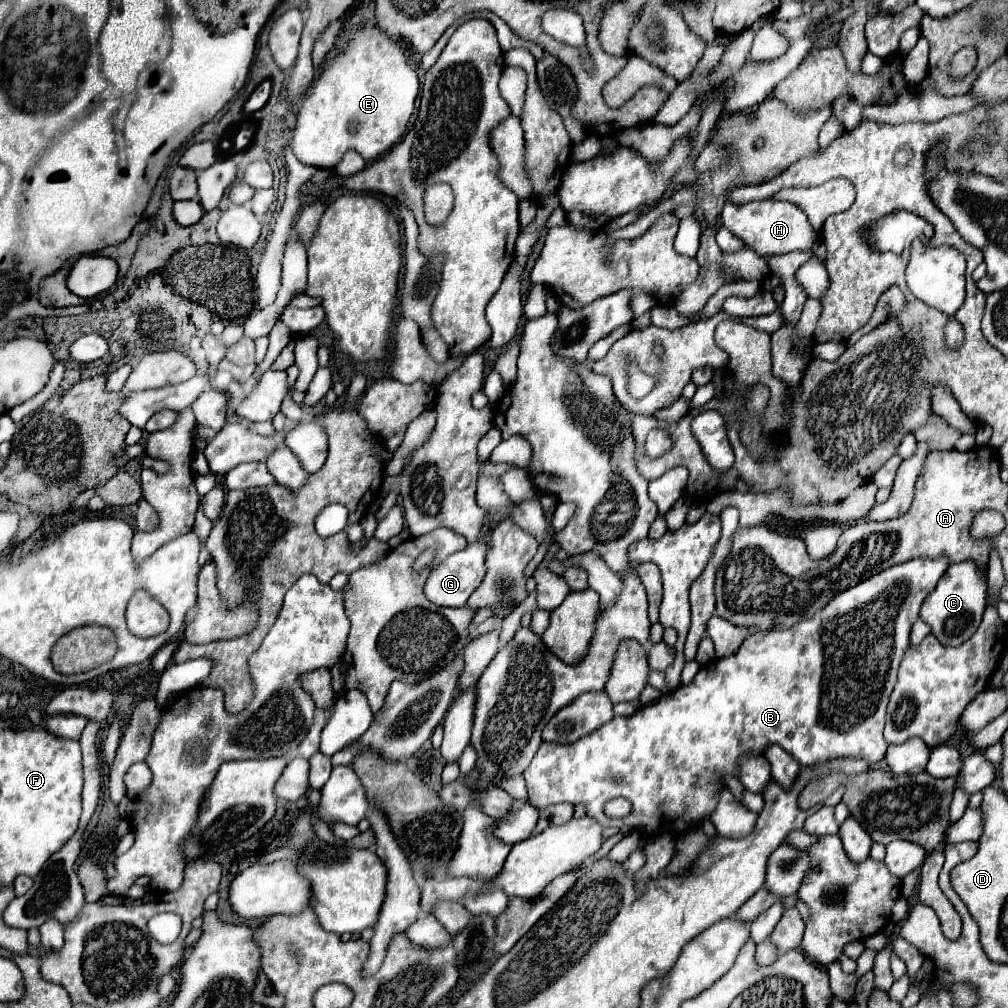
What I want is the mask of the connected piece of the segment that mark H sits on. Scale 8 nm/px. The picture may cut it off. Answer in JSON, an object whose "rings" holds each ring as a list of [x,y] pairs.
{"rings":[[[777,199],[751,201],[745,205],[725,203],[721,213],[721,225],[727,227],[735,237],[739,237],[747,247],[751,247],[763,259],[789,253],[795,247],[811,249],[815,243],[815,231],[811,229],[807,215],[797,205],[791,205],[787,201],[777,201]]]}

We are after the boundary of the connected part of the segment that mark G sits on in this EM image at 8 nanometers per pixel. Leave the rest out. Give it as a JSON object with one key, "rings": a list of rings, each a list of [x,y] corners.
{"rings":[[[481,537],[475,543],[469,543],[467,549],[459,551],[457,555],[447,557],[443,563],[439,563],[435,569],[431,569],[427,583],[423,587],[425,597],[439,607],[463,607],[467,603],[467,599],[471,597],[471,593],[481,585],[481,581],[487,573],[487,567],[485,567],[487,549],[489,549],[489,545]]]}

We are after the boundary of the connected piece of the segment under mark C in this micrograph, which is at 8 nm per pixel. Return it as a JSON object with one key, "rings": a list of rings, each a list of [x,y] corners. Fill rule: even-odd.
{"rings":[[[961,561],[949,565],[935,591],[923,601],[919,615],[943,645],[961,645],[977,631],[987,607],[987,597],[987,573],[975,561]]]}

